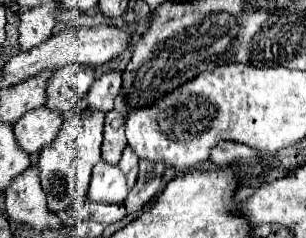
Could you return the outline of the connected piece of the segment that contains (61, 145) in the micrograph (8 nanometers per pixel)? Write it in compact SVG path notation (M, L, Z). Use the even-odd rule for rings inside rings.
M82 113L78 119L64 121L58 137L40 151L38 169L40 169L42 189L48 199L48 209L52 213L58 215L66 211L74 201L86 201L92 167L102 159L100 157L102 131L104 131L102 113Z

